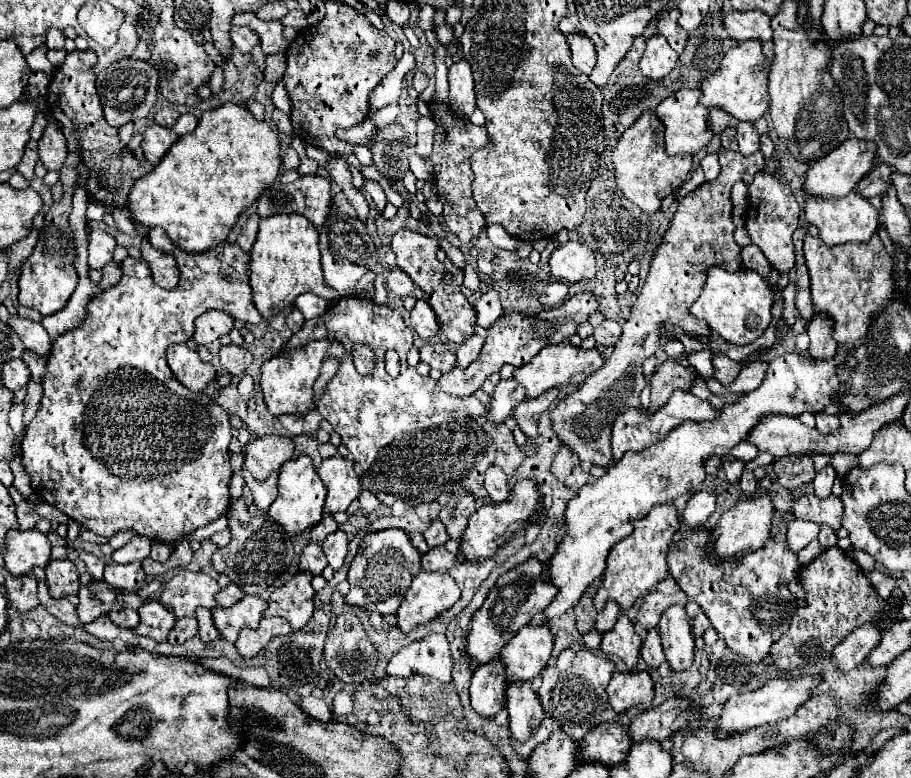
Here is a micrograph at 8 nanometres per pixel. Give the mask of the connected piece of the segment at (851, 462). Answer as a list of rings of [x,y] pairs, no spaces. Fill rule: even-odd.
[[[838,452],[838,454],[832,454],[832,456],[830,456],[830,466],[836,470],[836,474],[838,474],[840,478],[844,478],[850,466],[858,466],[858,460],[856,460],[856,456],[852,456],[852,454],[842,454],[842,452]]]

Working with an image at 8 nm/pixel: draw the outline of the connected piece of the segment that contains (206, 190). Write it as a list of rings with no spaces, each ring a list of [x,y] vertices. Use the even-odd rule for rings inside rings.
[[[228,102],[216,110],[204,112],[196,130],[174,142],[160,164],[134,182],[128,194],[128,208],[138,224],[146,228],[160,226],[184,252],[202,252],[226,240],[236,218],[274,182],[280,174],[280,166],[280,140],[270,124],[256,120],[248,108]]]

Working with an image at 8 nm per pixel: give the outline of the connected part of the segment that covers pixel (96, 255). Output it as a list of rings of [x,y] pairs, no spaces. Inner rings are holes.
[[[92,230],[88,238],[88,266],[100,270],[106,262],[112,260],[116,240],[104,230]]]

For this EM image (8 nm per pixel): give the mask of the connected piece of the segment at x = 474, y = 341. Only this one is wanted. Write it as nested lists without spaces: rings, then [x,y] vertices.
[[[474,334],[474,336],[470,336],[470,338],[466,338],[458,348],[456,348],[456,366],[458,368],[466,368],[468,364],[474,362],[476,358],[478,358],[478,354],[480,354],[480,350],[484,345],[484,339],[480,338],[478,334]]]

